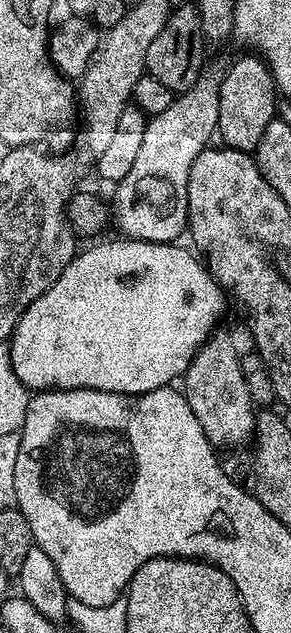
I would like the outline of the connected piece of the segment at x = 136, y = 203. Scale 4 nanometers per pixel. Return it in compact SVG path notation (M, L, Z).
M209 76L200 77L191 90L185 90L179 96L173 97L170 108L166 108L166 112L158 112L151 115L148 119L148 127L146 128L146 137L142 140L142 145L138 151L138 156L134 160L134 165L130 167L130 172L126 172L126 176L122 176L122 180L115 183L116 190L110 197L111 221L116 224L117 228L121 230L121 235L124 238L135 238L138 242L171 242L175 243L180 240L180 237L185 237L188 229L188 206L187 206L187 180L188 173L191 170L191 165L194 160L198 160L198 156L205 149L210 146L214 135L217 133L216 125L218 124L218 100L220 99L220 78L208 78Z

